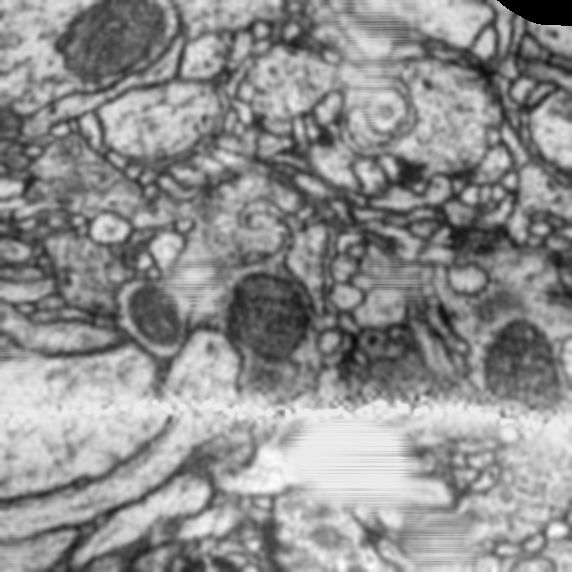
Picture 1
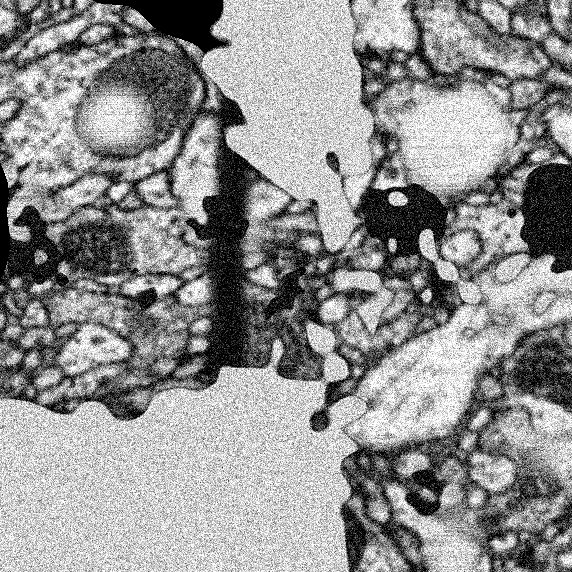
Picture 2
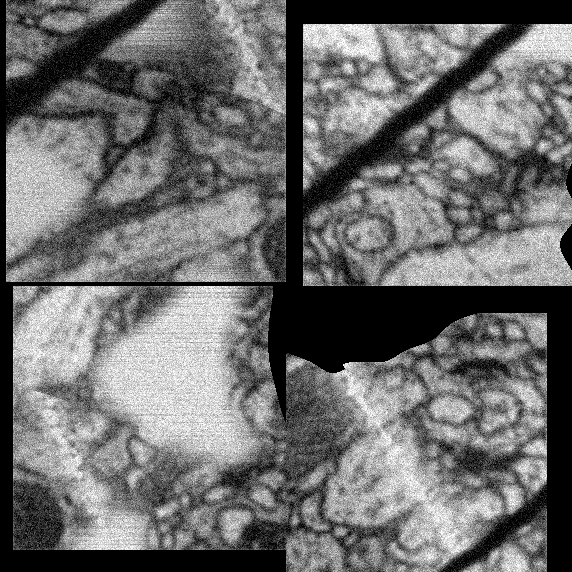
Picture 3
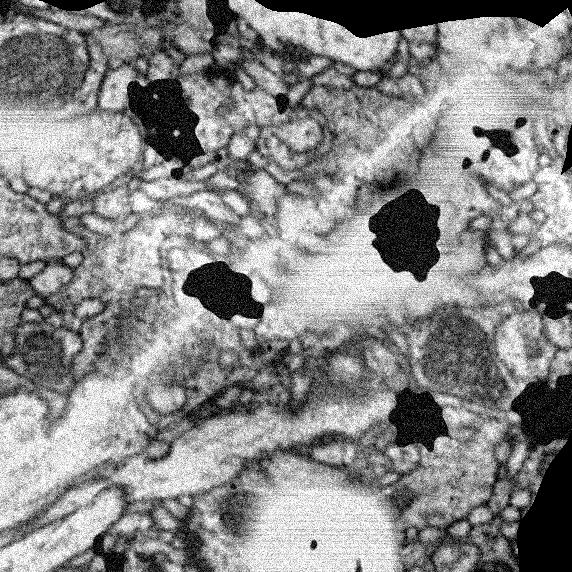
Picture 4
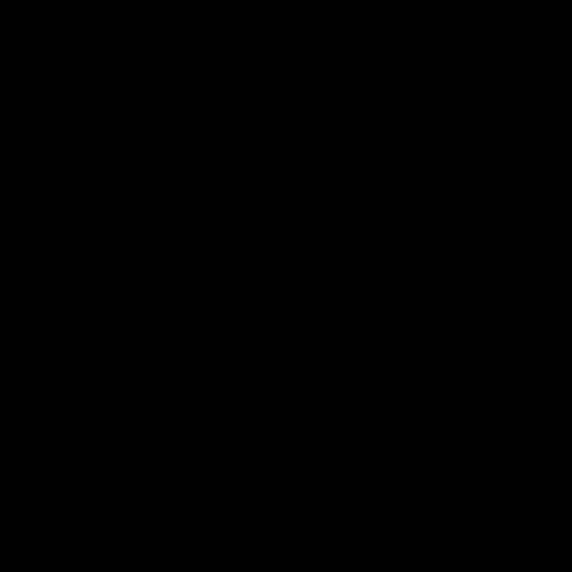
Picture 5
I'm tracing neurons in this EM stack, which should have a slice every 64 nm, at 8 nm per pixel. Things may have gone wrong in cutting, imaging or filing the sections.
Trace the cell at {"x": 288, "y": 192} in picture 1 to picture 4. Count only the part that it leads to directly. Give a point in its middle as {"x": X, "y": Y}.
{"x": 125, "y": 262}

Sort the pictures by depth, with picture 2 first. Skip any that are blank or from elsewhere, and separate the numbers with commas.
2, 3, 4, 1

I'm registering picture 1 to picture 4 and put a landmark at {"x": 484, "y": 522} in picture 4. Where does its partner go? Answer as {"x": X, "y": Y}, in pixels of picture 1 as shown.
{"x": 560, "y": 537}

